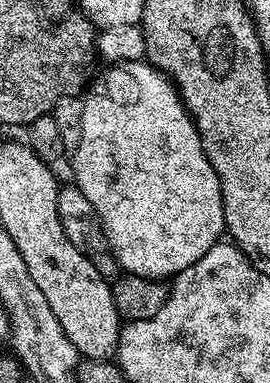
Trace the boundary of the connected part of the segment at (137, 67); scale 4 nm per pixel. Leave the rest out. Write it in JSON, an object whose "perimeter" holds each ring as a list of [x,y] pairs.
{"perimeter":[[[149,61],[115,63],[105,69],[107,71],[103,75],[101,72],[89,84],[90,96],[85,96],[84,99],[84,121],[80,133],[80,145],[72,153],[72,159],[74,159],[72,179],[82,190],[84,197],[88,197],[88,201],[92,201],[92,205],[102,222],[102,234],[105,242],[108,247],[110,243],[110,251],[114,254],[115,261],[122,266],[121,270],[145,279],[166,281],[184,269],[188,269],[188,265],[200,261],[200,257],[204,257],[204,253],[208,253],[208,249],[212,249],[212,245],[223,238],[226,222],[224,221],[220,181],[216,177],[216,169],[212,169],[212,165],[204,153],[200,133],[196,129],[193,119],[190,118],[190,112],[182,104],[182,97],[178,93],[178,88],[174,86],[173,81],[165,73],[155,69]]]}

